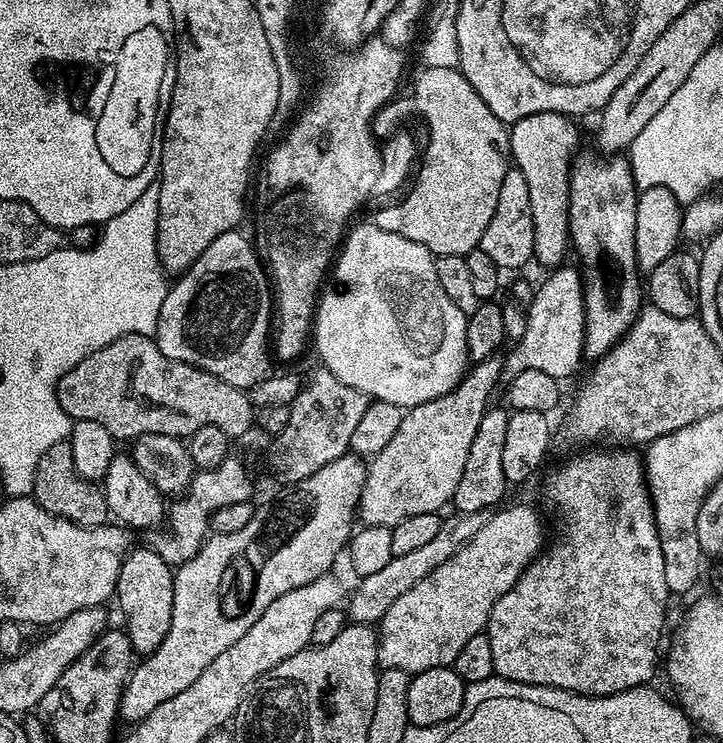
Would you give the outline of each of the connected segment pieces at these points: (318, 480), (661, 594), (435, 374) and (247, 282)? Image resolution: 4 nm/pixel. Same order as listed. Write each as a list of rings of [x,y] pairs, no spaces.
[[[345,454],[317,473],[311,474],[304,481],[291,486],[281,487],[280,493],[264,508],[264,513],[254,514],[242,530],[234,534],[217,532],[209,535],[201,544],[194,558],[179,565],[174,572],[174,610],[170,614],[170,630],[158,650],[145,656],[133,667],[124,692],[120,695],[118,716],[121,721],[139,722],[150,714],[166,698],[174,698],[174,694],[182,694],[186,686],[194,686],[198,674],[222,654],[222,650],[234,646],[254,622],[274,602],[274,598],[282,598],[282,594],[290,594],[290,590],[298,590],[298,586],[306,586],[314,582],[314,578],[325,575],[328,568],[336,560],[336,555],[345,551],[346,545],[354,531],[358,520],[360,495],[368,469],[365,461],[355,454]]]
[[[580,450],[573,460],[565,462],[548,476],[544,484],[544,496],[560,511],[564,523],[564,537],[528,565],[518,582],[494,606],[488,615],[486,635],[490,638],[490,650],[494,654],[494,673],[502,680],[513,680],[534,686],[560,688],[563,692],[576,692],[580,696],[613,696],[622,690],[638,688],[649,683],[656,672],[656,651],[660,648],[660,635],[664,632],[664,611],[668,608],[668,568],[662,558],[662,546],[656,529],[656,515],[648,491],[641,453],[636,450]]]
[[[375,222],[360,224],[356,229],[354,228],[345,235],[342,247],[334,261],[334,267],[331,269],[332,288],[325,287],[323,289],[316,305],[314,348],[316,344],[316,352],[320,355],[319,363],[327,367],[338,382],[361,391],[362,394],[371,397],[372,400],[394,402],[405,410],[418,406],[422,402],[430,402],[434,398],[442,398],[442,394],[454,390],[456,383],[466,375],[466,369],[470,364],[468,343],[466,342],[467,316],[462,310],[458,310],[458,306],[454,306],[454,302],[450,302],[446,298],[446,290],[442,290],[442,282],[438,282],[436,261],[432,252],[426,250],[426,246],[418,246],[418,242],[410,242],[410,238],[402,238],[402,234],[390,234],[390,230],[382,230]]]
[[[233,230],[214,238],[204,253],[171,285],[158,318],[156,345],[166,358],[206,370],[222,382],[250,389],[269,375],[274,297],[253,241]]]

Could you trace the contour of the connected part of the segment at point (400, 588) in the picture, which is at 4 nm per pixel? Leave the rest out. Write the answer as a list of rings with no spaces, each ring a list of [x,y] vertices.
[[[454,512],[451,515],[441,521],[438,535],[433,537],[429,544],[423,545],[411,553],[393,556],[390,562],[386,562],[383,570],[378,570],[369,576],[359,577],[360,585],[353,592],[351,589],[346,600],[346,615],[351,623],[375,625],[379,622],[386,614],[386,610],[390,610],[390,606],[394,606],[397,598],[406,594],[410,587],[416,586],[422,578],[432,573],[438,566],[442,566],[442,563],[453,557],[461,546],[468,544],[470,538],[482,528],[486,519],[485,515],[480,512]]]

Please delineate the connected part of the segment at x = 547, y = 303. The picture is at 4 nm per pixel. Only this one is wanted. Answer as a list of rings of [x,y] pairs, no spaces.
[[[560,266],[547,273],[541,284],[532,293],[532,299],[526,305],[526,330],[520,340],[515,341],[512,353],[508,360],[503,361],[502,368],[509,377],[522,374],[522,370],[546,370],[550,378],[561,382],[567,381],[567,376],[572,376],[579,366],[580,360],[585,359],[584,355],[584,290],[580,273],[575,267]]]

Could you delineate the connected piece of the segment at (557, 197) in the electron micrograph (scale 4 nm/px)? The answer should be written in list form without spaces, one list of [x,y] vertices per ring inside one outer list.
[[[539,112],[511,125],[508,134],[508,150],[511,163],[526,178],[526,187],[530,194],[530,215],[534,217],[534,250],[535,263],[545,264],[545,269],[552,270],[565,263],[564,255],[570,252],[568,235],[568,211],[570,210],[570,176],[572,165],[577,159],[580,148],[580,132],[576,129],[577,121],[560,112]]]

